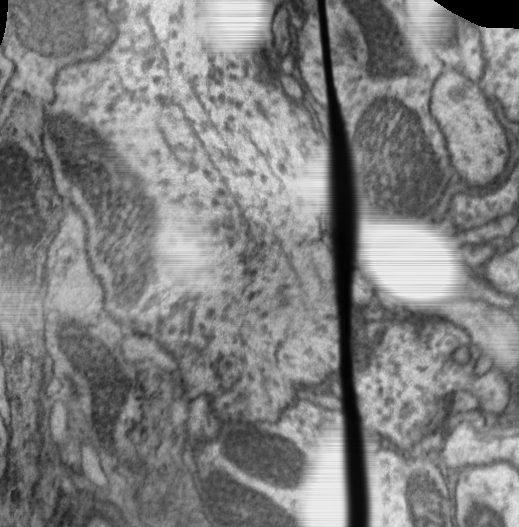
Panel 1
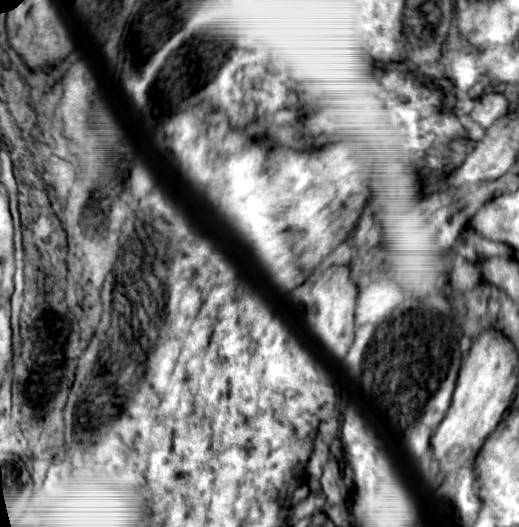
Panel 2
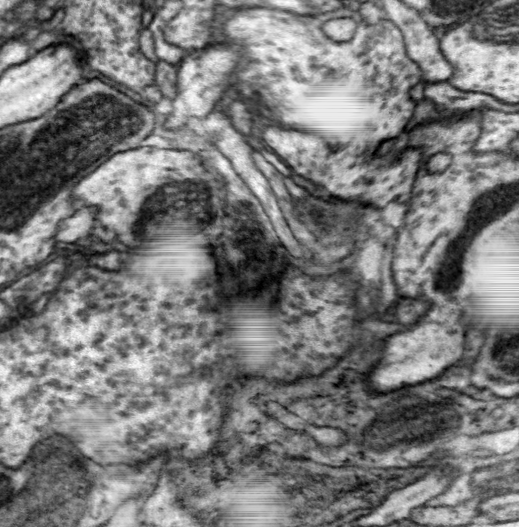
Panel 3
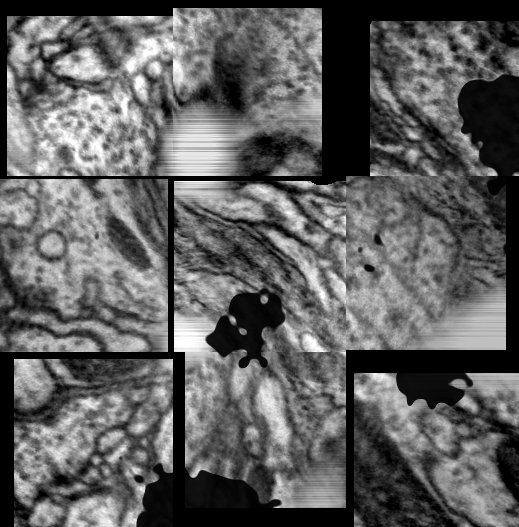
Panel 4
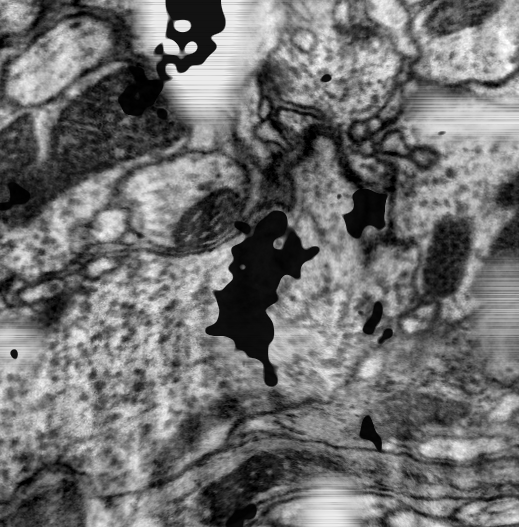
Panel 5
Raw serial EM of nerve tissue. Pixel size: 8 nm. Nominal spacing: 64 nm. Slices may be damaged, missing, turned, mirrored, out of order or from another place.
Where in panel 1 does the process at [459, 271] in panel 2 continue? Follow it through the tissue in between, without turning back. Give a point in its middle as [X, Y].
[444, 228]

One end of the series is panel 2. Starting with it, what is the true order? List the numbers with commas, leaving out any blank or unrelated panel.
2, 1, 5, 4, 3

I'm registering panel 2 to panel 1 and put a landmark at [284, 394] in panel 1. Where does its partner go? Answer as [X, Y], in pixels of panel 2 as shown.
[215, 143]

